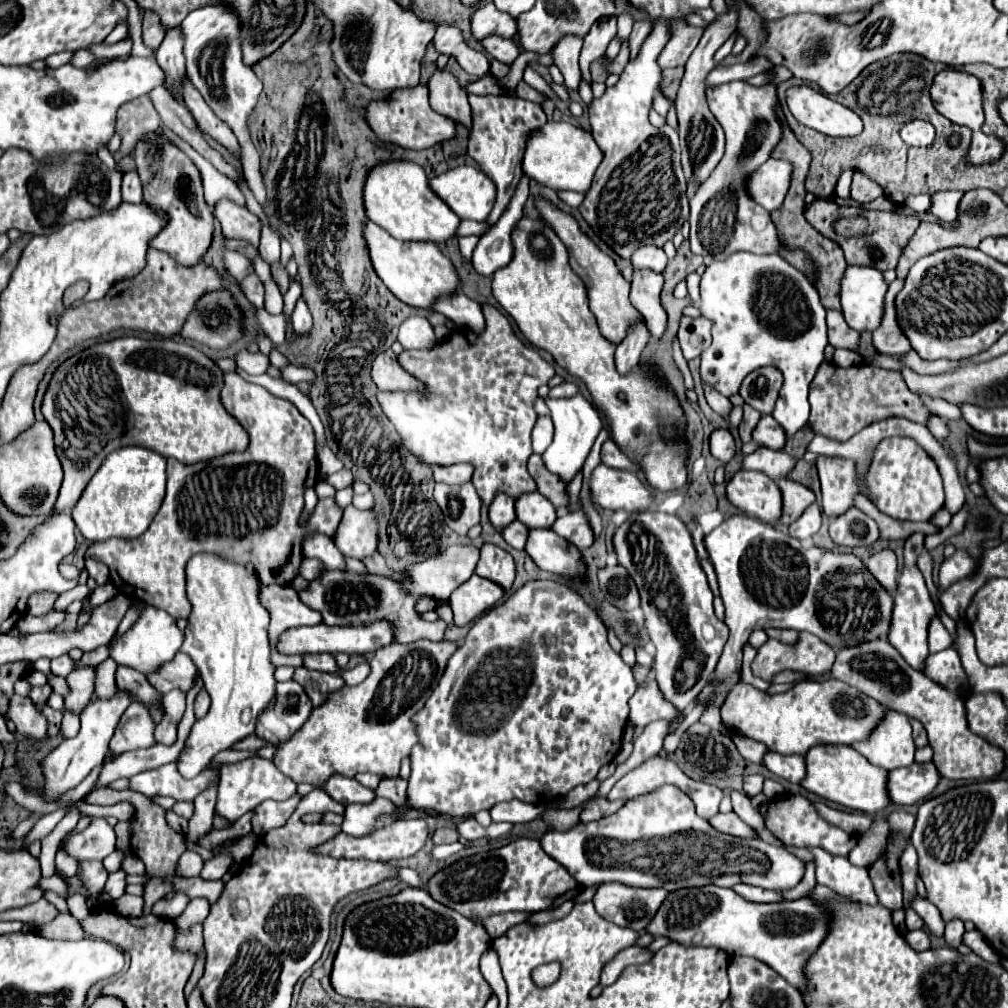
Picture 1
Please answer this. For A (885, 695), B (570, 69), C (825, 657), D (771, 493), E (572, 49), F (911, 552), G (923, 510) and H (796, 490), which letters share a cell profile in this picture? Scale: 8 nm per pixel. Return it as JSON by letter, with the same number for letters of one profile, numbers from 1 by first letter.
{"A":1,"B":2,"C":3,"D":4,"E":2,"F":5,"G":6,"H":7}

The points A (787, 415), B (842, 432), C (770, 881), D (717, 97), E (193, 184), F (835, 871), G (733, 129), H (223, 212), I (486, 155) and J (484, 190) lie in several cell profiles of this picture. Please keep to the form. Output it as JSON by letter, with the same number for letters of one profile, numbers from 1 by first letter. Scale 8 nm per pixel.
{"A":1,"B":2,"C":3,"D":4,"E":5,"F":6,"G":4,"H":7,"I":8,"J":9}

